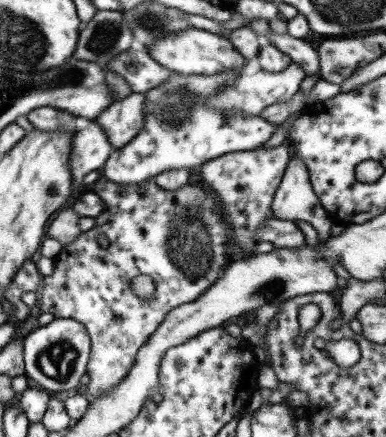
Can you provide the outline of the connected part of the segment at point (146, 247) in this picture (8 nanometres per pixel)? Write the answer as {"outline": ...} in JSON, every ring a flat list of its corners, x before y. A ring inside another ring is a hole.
{"outline":[[100,176,91,192,104,201,105,210,95,218,95,227,82,232,74,242,61,248,54,258,54,273,41,280,39,304,43,313,53,314,56,319,73,318,86,327,91,338,87,362,87,373,91,380,82,390,88,400,96,401,126,378,141,346,173,308,198,300,219,279,224,266,230,263,226,252,232,237,227,221,220,212,216,212,218,200,206,194,198,184,164,192,152,179,138,185,118,185,108,181,106,176],[100,234,106,234,108,248,98,244],[140,275,150,275,154,279,156,292,151,299,134,294,132,280]]}

